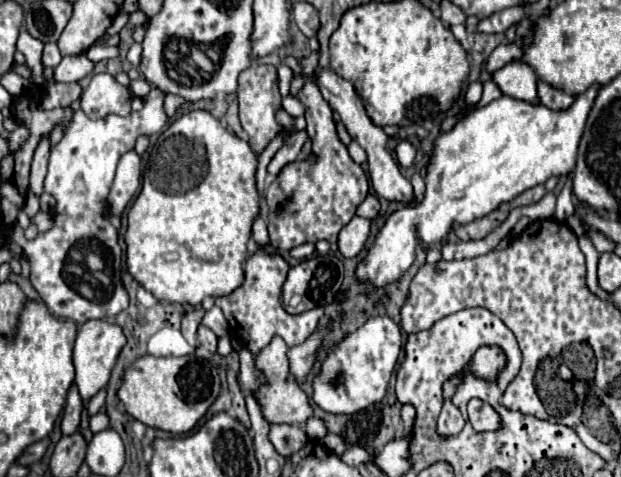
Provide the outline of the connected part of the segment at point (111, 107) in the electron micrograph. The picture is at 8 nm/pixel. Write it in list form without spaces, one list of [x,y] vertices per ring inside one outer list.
[[[94,74],[80,96],[80,108],[88,118],[104,118],[106,114],[128,116],[132,92],[118,84],[112,74]]]

